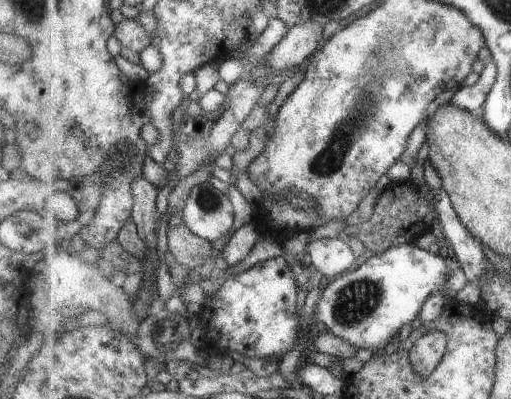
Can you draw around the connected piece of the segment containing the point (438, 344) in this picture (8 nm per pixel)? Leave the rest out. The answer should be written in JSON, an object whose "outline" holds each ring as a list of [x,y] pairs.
{"outline":[[[433,329],[420,337],[412,349],[410,358],[414,370],[421,378],[427,379],[442,364],[448,352],[449,334]]]}

